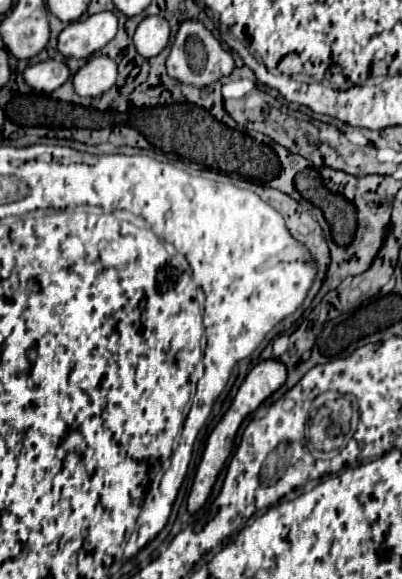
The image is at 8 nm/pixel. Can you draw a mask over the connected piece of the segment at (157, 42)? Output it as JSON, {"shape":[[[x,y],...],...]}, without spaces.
{"shape":[[[146,16],[136,28],[134,46],[140,56],[152,58],[168,44],[168,38],[170,38],[170,28],[168,28],[166,18]]]}

